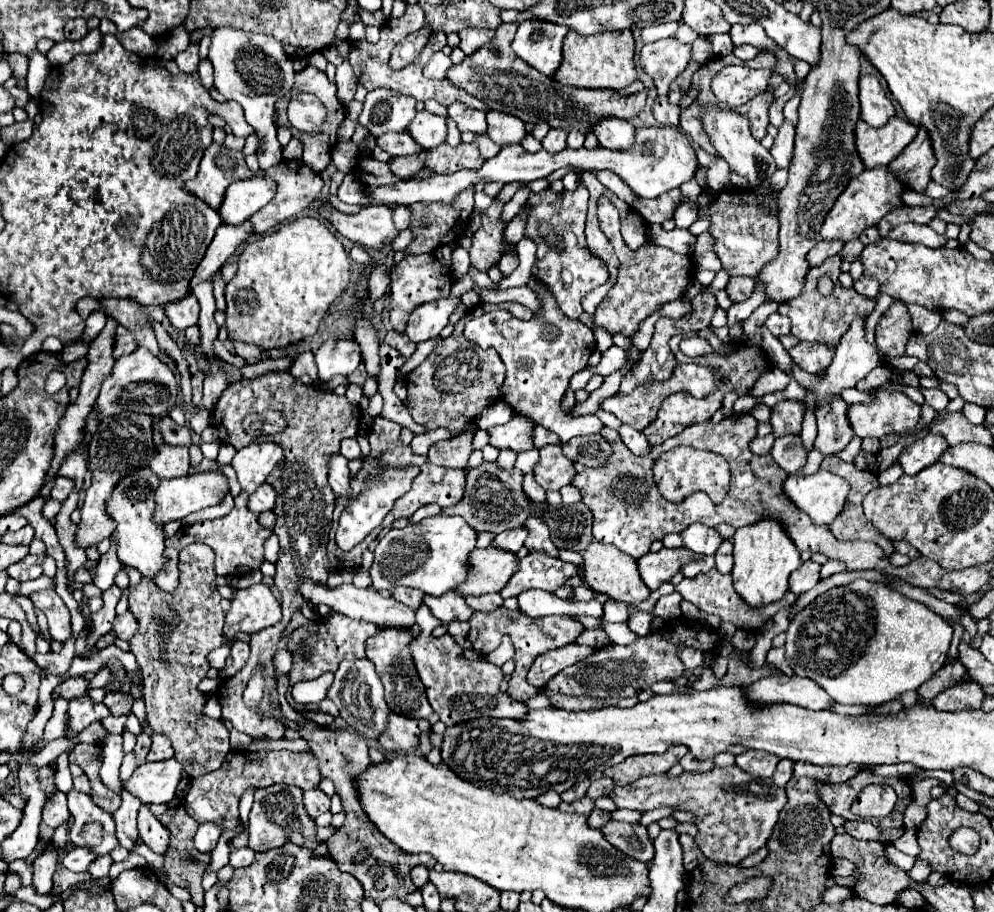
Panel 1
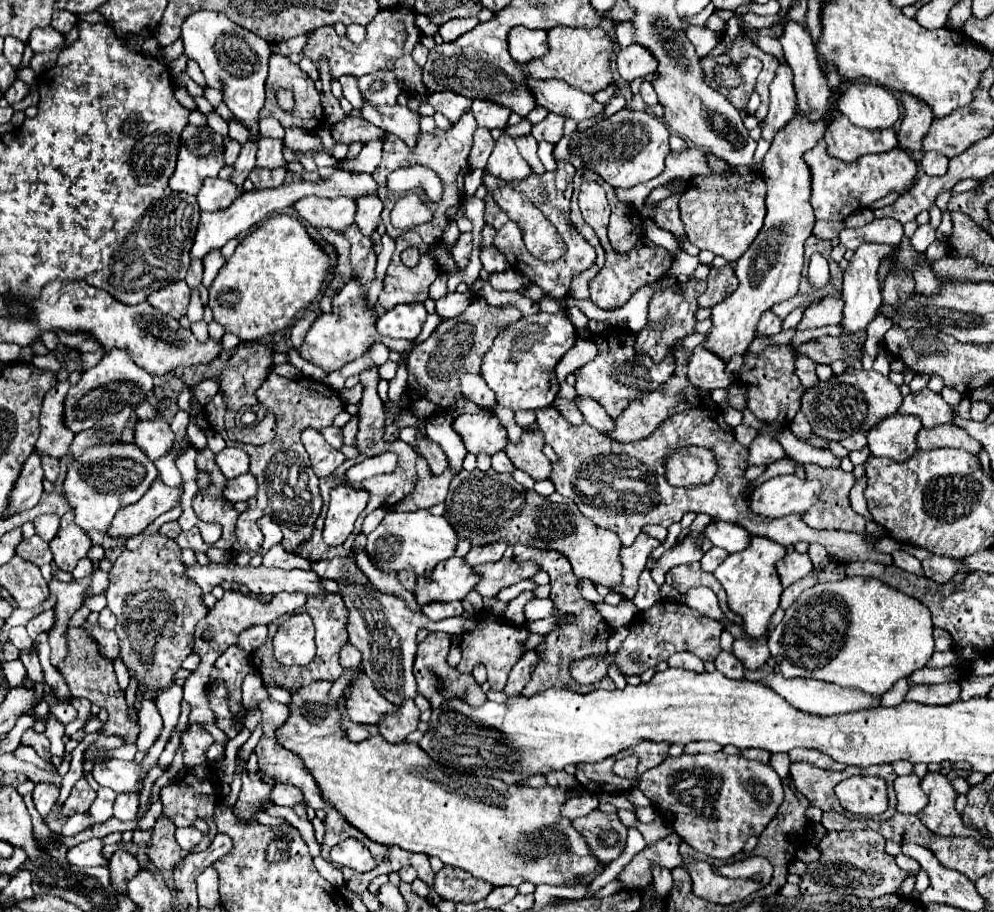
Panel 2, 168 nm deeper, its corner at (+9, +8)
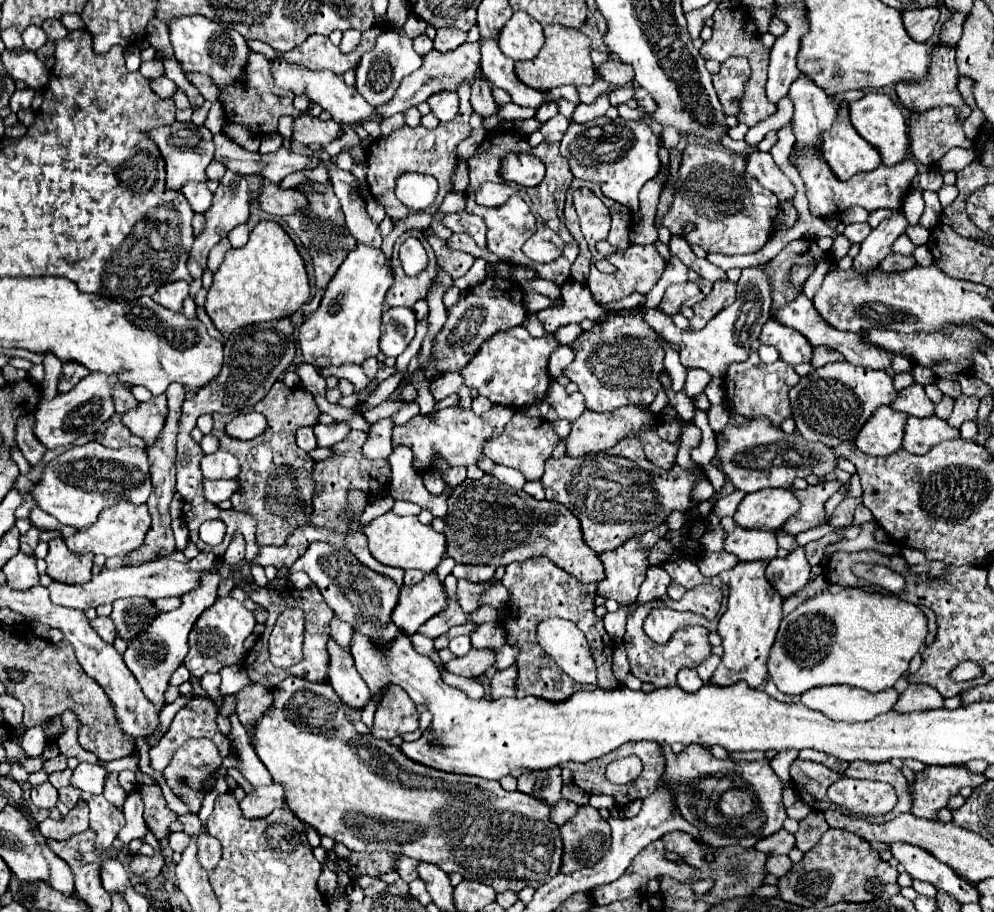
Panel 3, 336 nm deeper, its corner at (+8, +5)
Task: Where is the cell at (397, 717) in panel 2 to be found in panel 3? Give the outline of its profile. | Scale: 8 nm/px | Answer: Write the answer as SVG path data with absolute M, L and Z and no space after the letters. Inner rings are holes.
M391 685L375 711L371 735L377 739L391 741L393 737L399 737L407 731L415 731L417 727L419 715L413 699L407 697L407 691L399 689L397 685Z

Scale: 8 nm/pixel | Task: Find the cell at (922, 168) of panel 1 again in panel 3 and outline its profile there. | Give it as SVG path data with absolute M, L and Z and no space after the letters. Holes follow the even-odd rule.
M935 45L931 77L921 83L899 83L895 85L895 91L903 105L909 105L909 101L933 101L933 105L953 105L967 117L969 109L961 101L957 81L959 71L955 65L955 49Z

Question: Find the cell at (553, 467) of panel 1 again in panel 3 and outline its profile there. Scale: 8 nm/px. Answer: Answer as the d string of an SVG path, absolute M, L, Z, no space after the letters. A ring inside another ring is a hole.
M515 413L513 419L507 423L503 435L491 439L485 445L485 455L499 465L521 471L527 481L537 481L543 477L543 465L551 457L557 443L559 443L559 437L555 435L555 431L547 419L535 419L525 413Z

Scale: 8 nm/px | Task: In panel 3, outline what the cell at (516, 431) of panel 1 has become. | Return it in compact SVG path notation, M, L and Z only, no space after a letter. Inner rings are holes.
M493 405L487 413L477 417L473 411L461 411L459 407L441 409L435 415L415 415L405 425L395 425L393 429L393 445L407 445L413 449L413 467L417 471L427 471L431 467L431 455L441 453L443 459L451 465L473 465L483 457L483 445L491 439L503 433L509 419L515 415L513 409L503 405Z

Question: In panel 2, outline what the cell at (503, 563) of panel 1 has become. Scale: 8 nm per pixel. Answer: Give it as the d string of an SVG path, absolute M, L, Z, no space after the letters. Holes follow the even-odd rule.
M448 558L434 566L430 576L418 576L414 588L414 600L420 608L430 602L452 602L462 600L474 586L478 576L470 566L464 566L464 558Z

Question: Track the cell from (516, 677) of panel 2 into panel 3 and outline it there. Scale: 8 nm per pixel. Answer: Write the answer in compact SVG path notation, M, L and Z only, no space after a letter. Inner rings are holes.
M511 665L503 671L497 671L491 679L491 699L501 697L515 697L515 677L517 677L517 665Z

